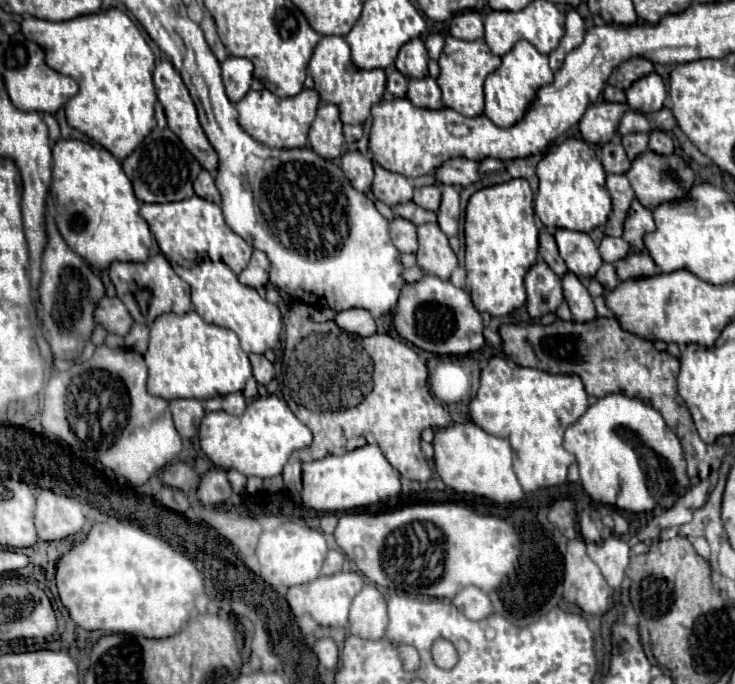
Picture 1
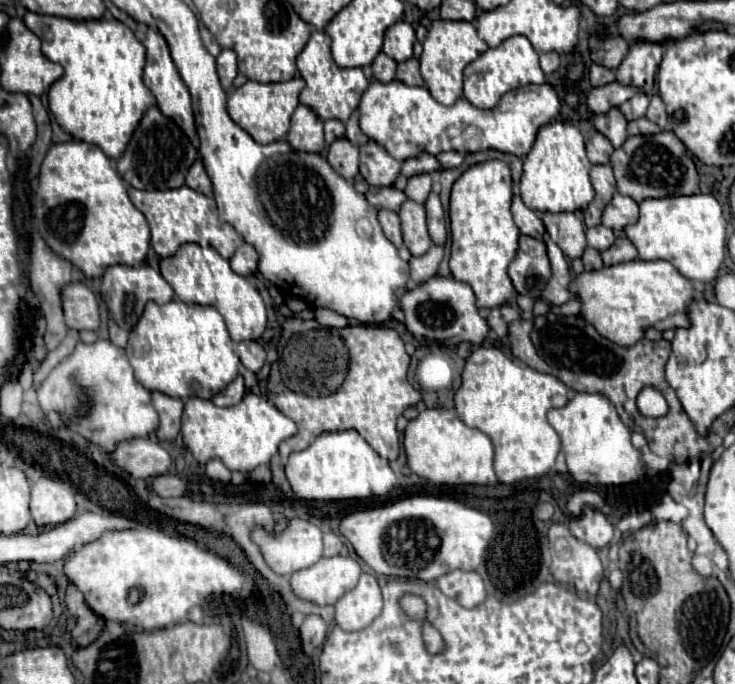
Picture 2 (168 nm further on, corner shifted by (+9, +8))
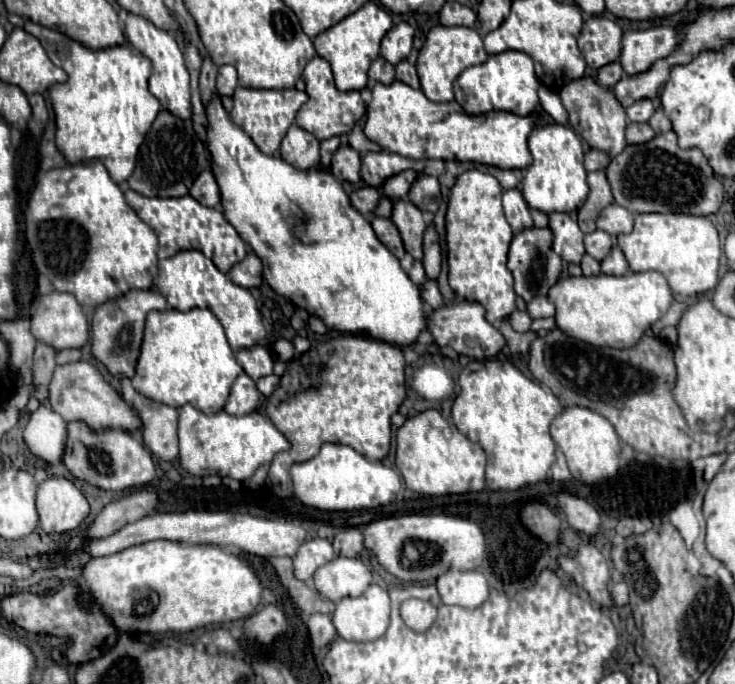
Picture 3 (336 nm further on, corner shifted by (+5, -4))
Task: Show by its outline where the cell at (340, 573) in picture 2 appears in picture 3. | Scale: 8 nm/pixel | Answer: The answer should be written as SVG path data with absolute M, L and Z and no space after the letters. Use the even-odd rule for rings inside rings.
M337 556L323 564L313 576L315 588L327 600L341 600L345 596L361 596L371 584L371 572L361 558Z

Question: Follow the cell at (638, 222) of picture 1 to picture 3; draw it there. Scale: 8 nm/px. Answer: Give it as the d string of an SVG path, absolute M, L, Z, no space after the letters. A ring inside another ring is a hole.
M609 204L597 218L597 228L605 230L607 234L629 234L633 230L633 214L619 206L619 204Z

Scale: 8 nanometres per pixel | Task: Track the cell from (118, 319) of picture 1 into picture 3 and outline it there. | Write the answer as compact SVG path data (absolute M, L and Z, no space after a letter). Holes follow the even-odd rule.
M51 292L51 294L41 296L29 322L31 322L31 334L39 342L53 346L57 352L65 350L65 348L81 348L89 342L89 324L73 294Z

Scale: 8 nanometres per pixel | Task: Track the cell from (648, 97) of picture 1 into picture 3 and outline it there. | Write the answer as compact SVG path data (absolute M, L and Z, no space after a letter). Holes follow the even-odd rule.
M651 26L645 30L625 30L619 62L627 74L639 74L651 68L659 58L669 56L679 46L673 28Z

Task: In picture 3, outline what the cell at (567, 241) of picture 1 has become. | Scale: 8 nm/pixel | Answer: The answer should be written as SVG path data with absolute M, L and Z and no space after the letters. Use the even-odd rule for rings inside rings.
M553 212L549 214L549 228L553 230L553 250L565 260L579 264L581 256L585 254L583 248L583 232L579 230L577 222L571 214Z

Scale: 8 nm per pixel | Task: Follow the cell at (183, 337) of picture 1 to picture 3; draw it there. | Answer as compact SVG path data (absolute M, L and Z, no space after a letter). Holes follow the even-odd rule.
M167 308L163 312L147 314L137 376L133 378L137 392L173 408L193 404L205 414L215 414L223 410L231 384L241 372L243 368L237 364L235 354L229 348L223 326L209 310L193 308L179 312Z

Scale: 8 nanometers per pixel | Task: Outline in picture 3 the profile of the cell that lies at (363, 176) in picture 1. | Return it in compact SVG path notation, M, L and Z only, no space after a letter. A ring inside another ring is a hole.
M349 144L339 146L337 152L333 154L331 174L333 174L337 180L347 180L347 182L351 182L351 184L357 184L357 182L361 180L359 168L361 168L361 154L355 152Z

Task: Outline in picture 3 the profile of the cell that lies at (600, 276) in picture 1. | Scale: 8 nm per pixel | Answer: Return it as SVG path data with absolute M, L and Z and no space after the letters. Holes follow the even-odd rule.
M589 254L583 256L583 260L581 260L581 270L583 270L585 276L599 276L599 274L601 274L599 262L597 262L593 256L589 256Z

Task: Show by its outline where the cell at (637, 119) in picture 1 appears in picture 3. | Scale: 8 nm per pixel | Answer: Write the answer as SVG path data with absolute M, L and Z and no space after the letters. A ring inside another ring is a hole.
M649 98L637 100L627 108L627 116L631 122L647 122L653 116L653 112L655 112L655 108Z

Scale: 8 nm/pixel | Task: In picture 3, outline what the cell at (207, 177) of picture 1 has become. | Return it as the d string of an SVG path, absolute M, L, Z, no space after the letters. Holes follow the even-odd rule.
M203 170L195 184L191 186L191 192L189 192L195 200L199 200L203 206L217 206L221 202L221 194L219 194L219 186L217 186L217 180L213 176L211 170Z

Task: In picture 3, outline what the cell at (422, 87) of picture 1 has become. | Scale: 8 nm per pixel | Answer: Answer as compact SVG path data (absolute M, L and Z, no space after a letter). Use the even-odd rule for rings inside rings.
M401 60L397 66L395 66L395 78L409 84L411 88L419 88L419 76L417 76L417 70L413 64L409 64L407 60Z

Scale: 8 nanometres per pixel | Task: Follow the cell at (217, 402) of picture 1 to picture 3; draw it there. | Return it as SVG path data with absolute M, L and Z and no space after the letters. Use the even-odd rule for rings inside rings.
M243 372L235 378L231 386L231 394L227 398L225 412L233 416L243 416L247 412L253 412L257 408L257 402L259 402L259 390L255 382Z

